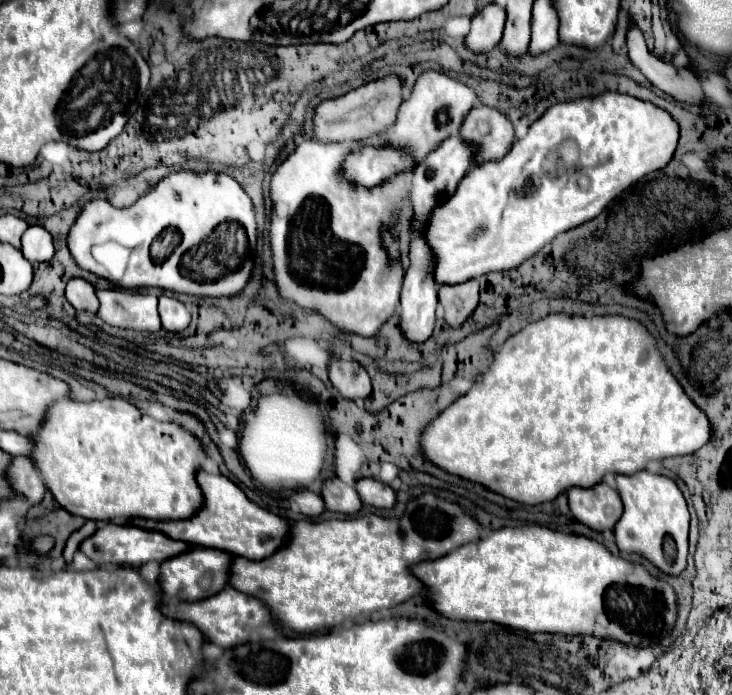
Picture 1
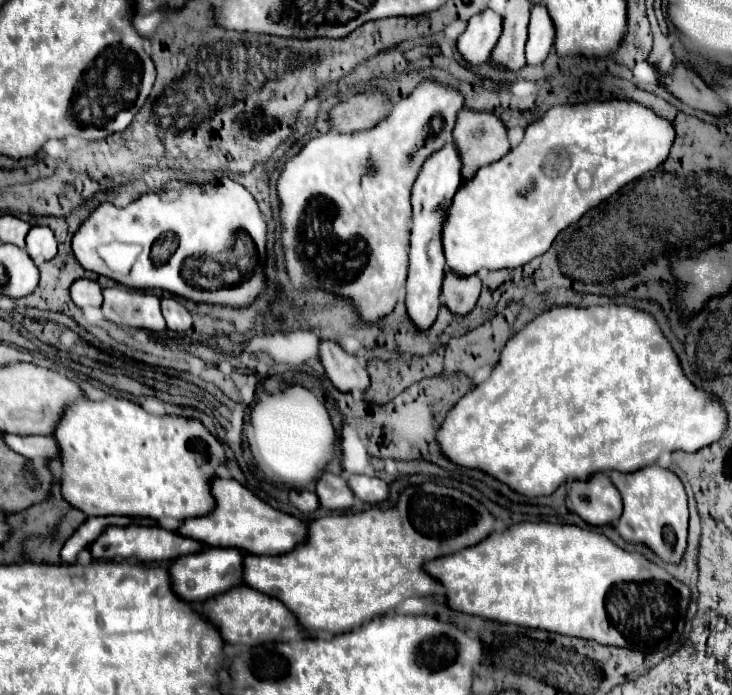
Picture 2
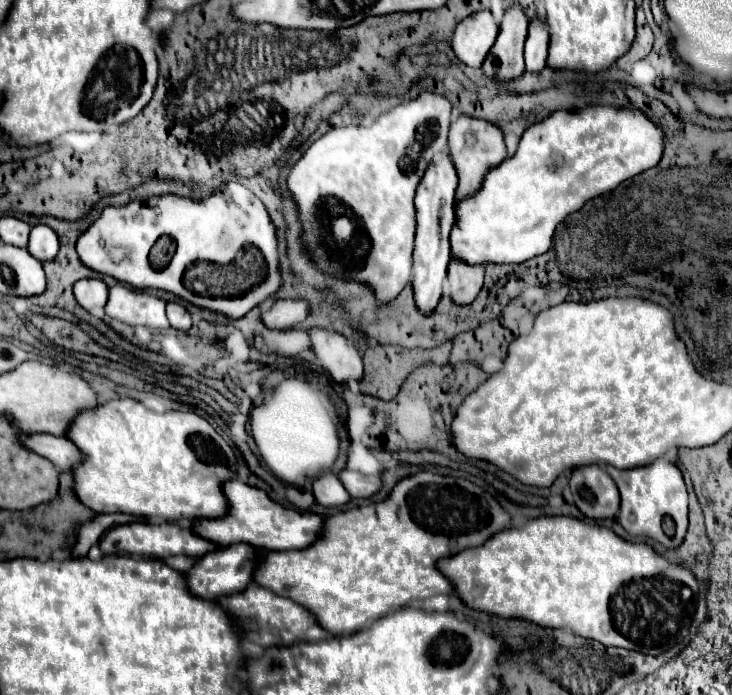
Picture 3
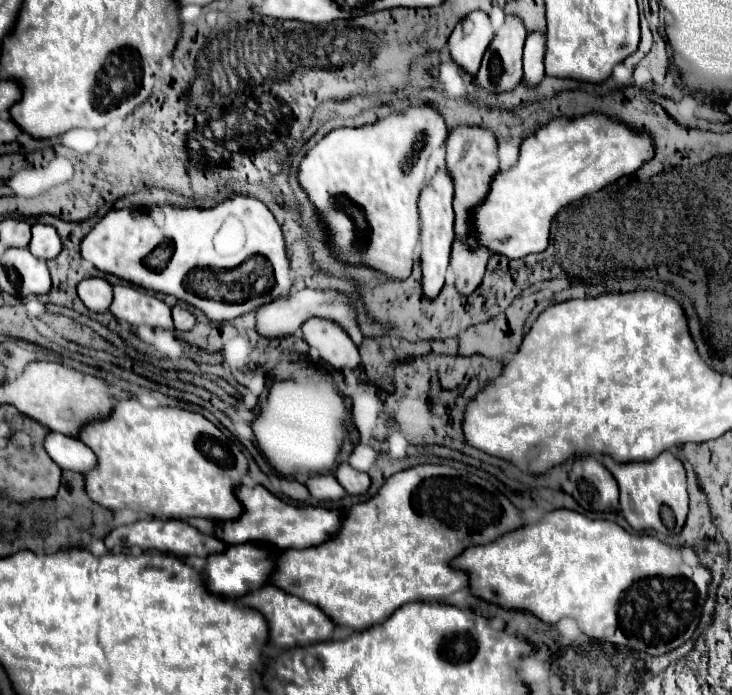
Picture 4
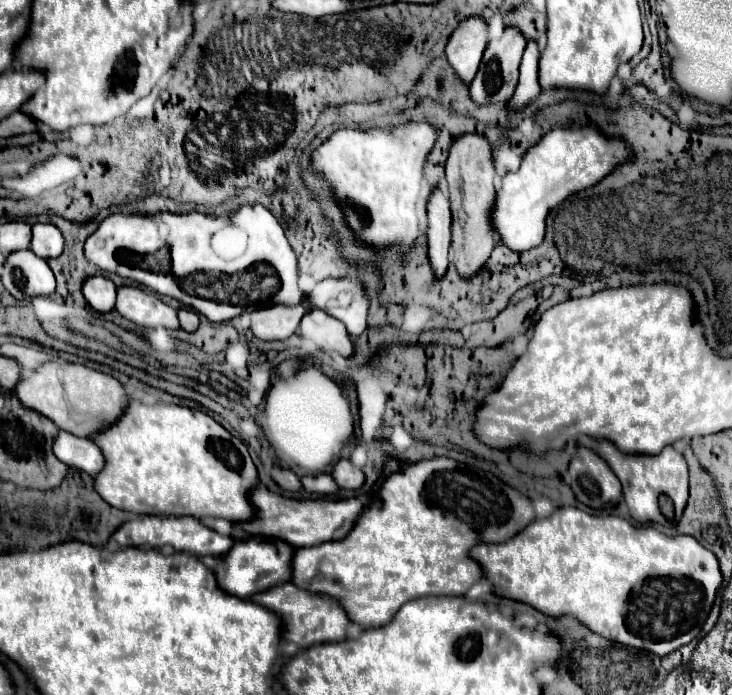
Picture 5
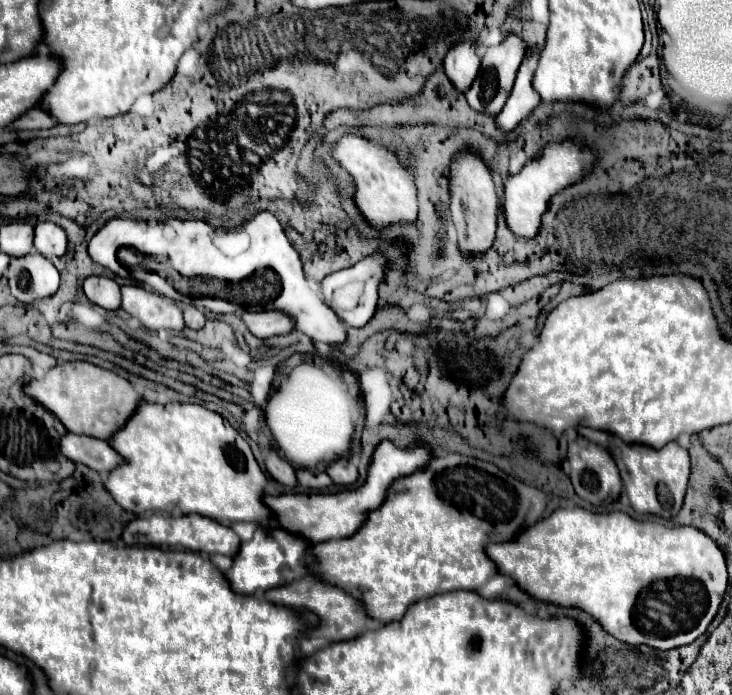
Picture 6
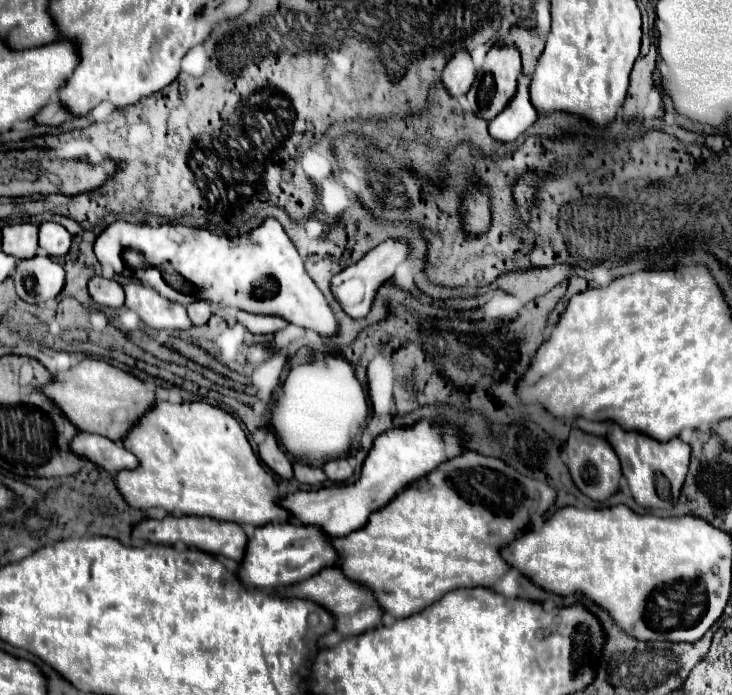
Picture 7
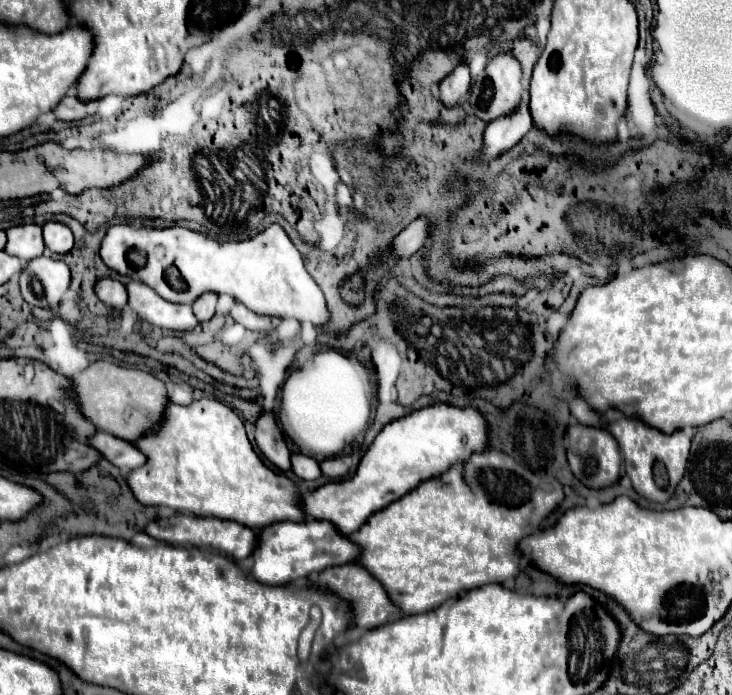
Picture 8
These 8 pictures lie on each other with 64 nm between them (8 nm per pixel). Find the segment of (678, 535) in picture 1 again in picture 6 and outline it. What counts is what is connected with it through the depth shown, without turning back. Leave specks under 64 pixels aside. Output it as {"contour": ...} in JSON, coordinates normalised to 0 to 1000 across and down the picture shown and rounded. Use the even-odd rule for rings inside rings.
{"contour":[[[790,613],[790,624],[801,627],[803,633],[809,633],[820,642],[825,642],[836,653],[836,659],[842,662],[842,668],[847,673],[847,685],[850,685],[852,702],[858,708],[861,725],[869,737],[899,740],[899,742],[907,742],[907,745],[915,742],[915,734],[904,731],[904,725],[896,717],[896,699],[902,694],[907,694],[913,699],[913,705],[918,708],[923,734],[932,728],[932,717],[934,717],[934,708],[937,708],[937,694],[940,694],[940,679],[943,679],[943,656],[940,656],[940,647],[932,645],[926,636],[913,636],[907,645],[893,647],[893,645],[880,642],[880,639],[858,639],[850,630],[844,630],[842,624],[833,624],[833,622],[825,622],[825,619],[811,619],[811,616],[803,616],[803,613]]]}

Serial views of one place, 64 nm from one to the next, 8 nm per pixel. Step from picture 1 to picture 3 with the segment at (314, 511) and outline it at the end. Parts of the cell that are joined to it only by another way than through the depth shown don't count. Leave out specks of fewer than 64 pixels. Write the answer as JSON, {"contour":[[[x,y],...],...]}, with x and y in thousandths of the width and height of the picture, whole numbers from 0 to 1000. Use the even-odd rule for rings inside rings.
{"contour":[[[391,699],[391,717],[393,717],[402,728],[407,728],[407,731],[413,731],[413,734],[421,734],[421,731],[426,728],[426,722],[429,722],[426,708],[413,705],[413,702],[407,702],[407,699]]]}

